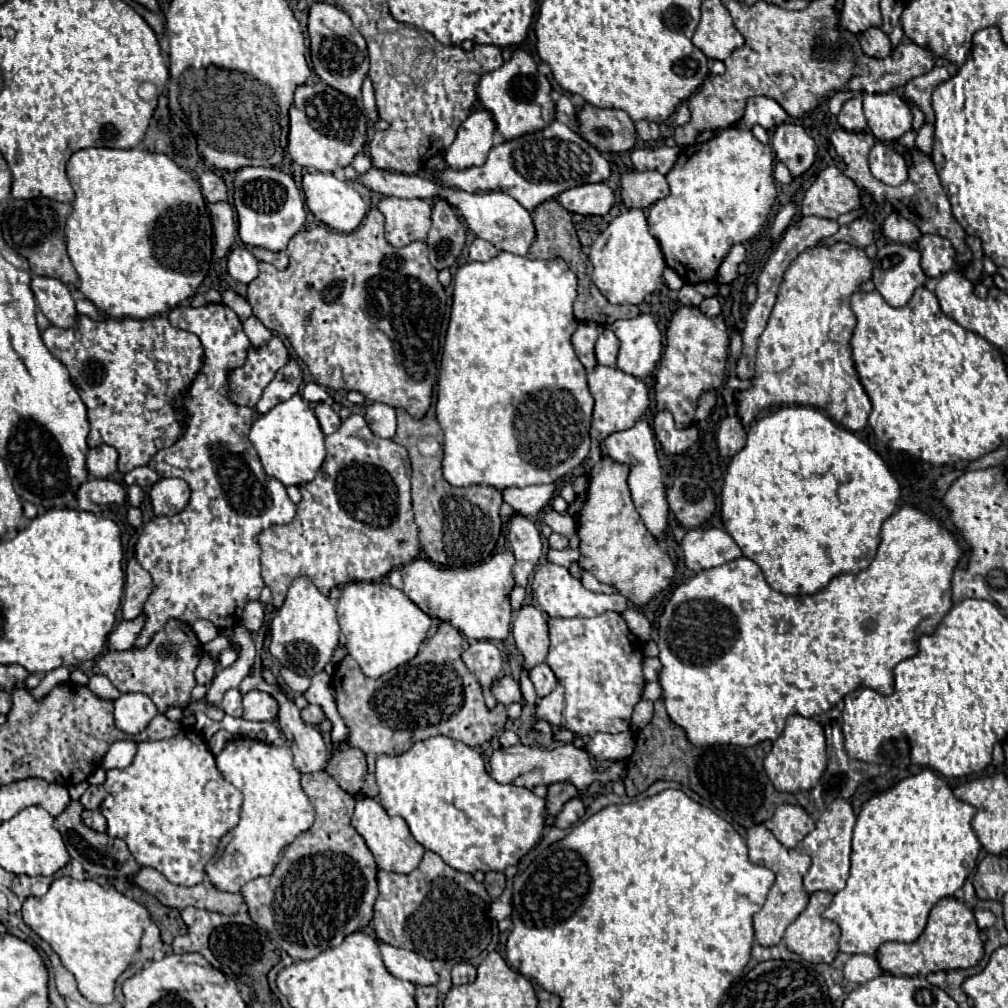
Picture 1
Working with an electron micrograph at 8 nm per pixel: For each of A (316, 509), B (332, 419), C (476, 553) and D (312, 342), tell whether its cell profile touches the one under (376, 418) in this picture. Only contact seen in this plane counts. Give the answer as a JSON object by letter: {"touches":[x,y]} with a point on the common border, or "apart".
{"A":{"touches":[372,431]},"B":"apart","C":{"touches":[395,423]},"D":{"touches":[382,403]}}

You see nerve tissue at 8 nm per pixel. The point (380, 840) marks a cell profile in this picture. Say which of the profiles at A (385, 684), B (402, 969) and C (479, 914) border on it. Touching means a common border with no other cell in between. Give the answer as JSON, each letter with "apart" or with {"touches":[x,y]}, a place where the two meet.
{"A":{"touches":[367,795]},"B":"apart","C":{"touches":[404,873]}}

